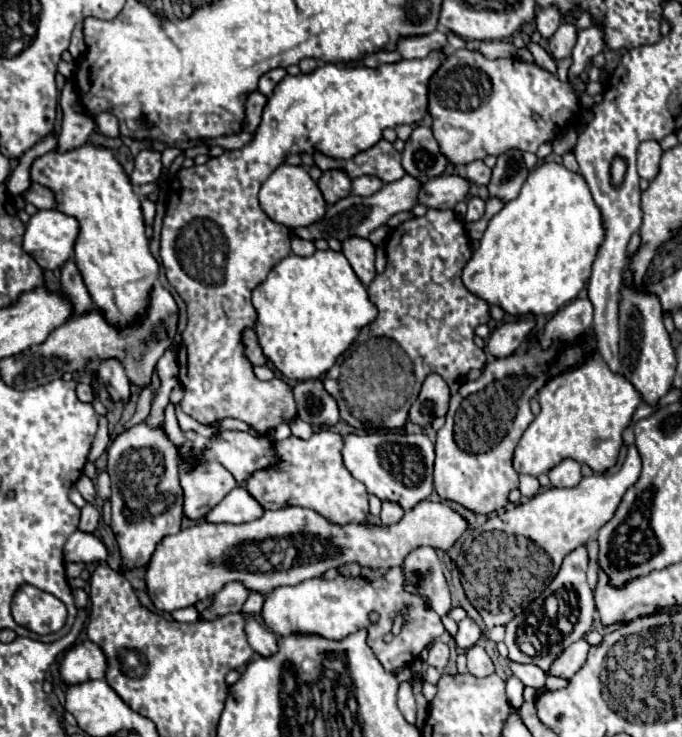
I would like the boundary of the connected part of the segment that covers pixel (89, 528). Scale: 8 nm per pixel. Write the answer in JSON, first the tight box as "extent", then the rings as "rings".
{"extent":[78,503,100,533],"rings":[[[88,503],[82,507],[82,517],[80,517],[78,529],[84,533],[92,533],[98,527],[98,521],[100,521],[100,511]]]}

